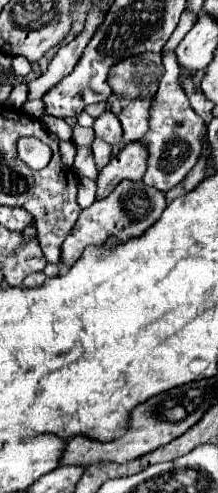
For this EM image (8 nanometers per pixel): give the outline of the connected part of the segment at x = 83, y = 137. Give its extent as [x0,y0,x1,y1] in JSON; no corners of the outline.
[72,124,95,146]

